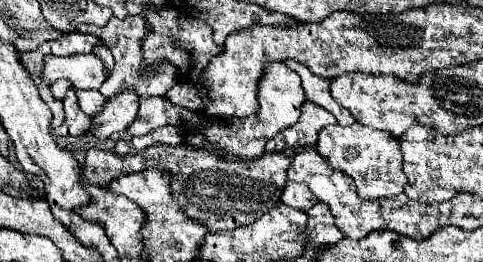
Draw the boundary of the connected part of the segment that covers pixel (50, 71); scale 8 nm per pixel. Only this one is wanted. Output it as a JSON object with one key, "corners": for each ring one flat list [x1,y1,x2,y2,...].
{"corners":[[95,54,77,56,47,56,43,64,43,82,53,84,61,78,73,82,75,88,101,88,105,82,105,66]]}

